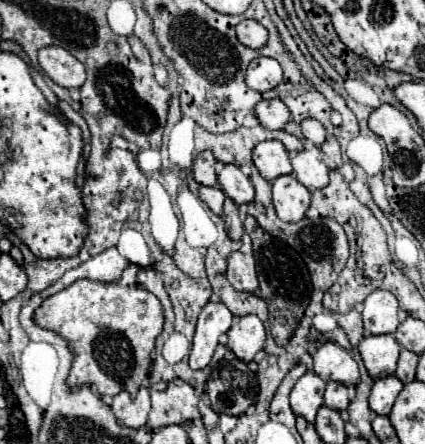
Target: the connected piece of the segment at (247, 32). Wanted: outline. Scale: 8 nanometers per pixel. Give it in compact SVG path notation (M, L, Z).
M246 19L236 25L236 37L242 45L250 49L260 49L268 41L268 31L254 19Z

